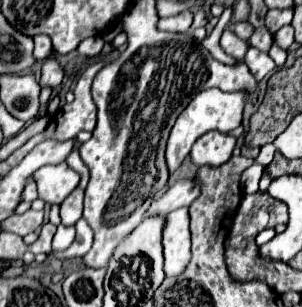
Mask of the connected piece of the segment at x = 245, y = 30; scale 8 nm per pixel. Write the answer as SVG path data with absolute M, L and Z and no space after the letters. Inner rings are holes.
M238 22L238 24L228 24L226 28L230 28L233 32L236 32L242 40L246 40L246 42L250 42L250 36L252 36L252 26L250 26L250 22Z

